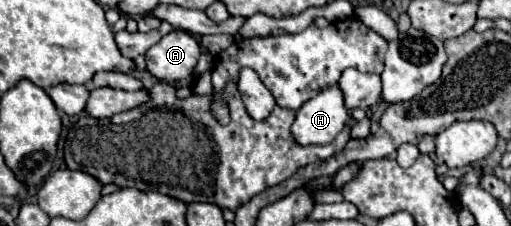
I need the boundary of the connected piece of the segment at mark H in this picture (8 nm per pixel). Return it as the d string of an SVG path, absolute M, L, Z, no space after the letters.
M334 85L334 87L328 87L328 89L320 91L314 99L306 101L296 111L296 119L290 127L290 131L292 131L294 141L300 143L300 145L328 145L342 131L342 127L348 123L348 119L350 119L350 115L344 107L344 95L342 95L340 87Z

